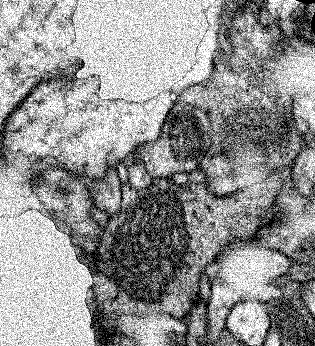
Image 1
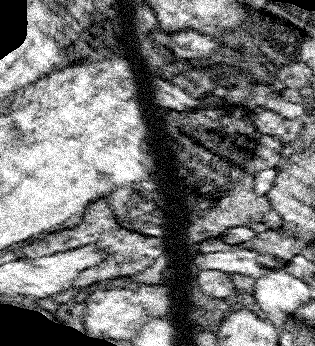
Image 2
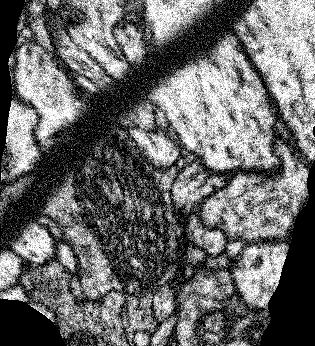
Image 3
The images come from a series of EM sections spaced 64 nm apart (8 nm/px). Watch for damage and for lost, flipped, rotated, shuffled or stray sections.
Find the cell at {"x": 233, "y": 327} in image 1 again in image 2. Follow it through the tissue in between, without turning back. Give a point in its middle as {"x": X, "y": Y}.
{"x": 280, "y": 291}

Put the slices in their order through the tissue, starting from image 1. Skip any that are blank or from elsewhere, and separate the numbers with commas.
1, 3, 2

